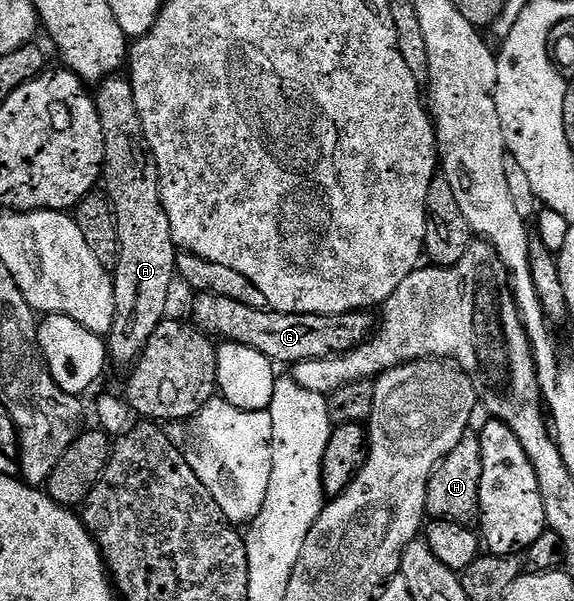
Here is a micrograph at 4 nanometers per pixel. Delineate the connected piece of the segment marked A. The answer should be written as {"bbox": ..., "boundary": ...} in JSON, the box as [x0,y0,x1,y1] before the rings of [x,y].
{"bbox":[94,74,179,369],"boundary":[[[119,74],[109,76],[97,87],[94,104],[100,114],[100,126],[104,130],[104,154],[106,162],[102,165],[105,195],[108,197],[114,214],[118,217],[118,265],[112,270],[114,293],[116,294],[116,314],[112,322],[112,330],[108,337],[108,360],[111,365],[129,369],[140,358],[144,346],[148,346],[148,338],[156,334],[156,326],[167,319],[166,307],[170,304],[170,287],[176,284],[179,249],[172,238],[172,226],[168,222],[168,214],[162,205],[158,167],[154,161],[152,150],[144,138],[142,119],[136,110],[136,94],[132,90],[129,79]]]}

